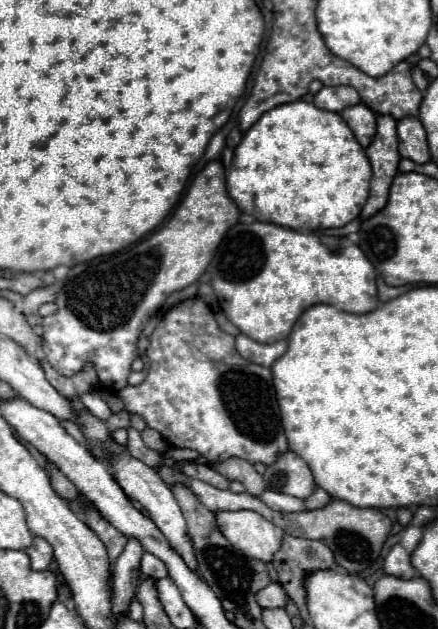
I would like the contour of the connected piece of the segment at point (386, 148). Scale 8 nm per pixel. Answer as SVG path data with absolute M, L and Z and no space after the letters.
M377 114L377 134L367 146L367 158L373 166L373 178L371 178L371 194L367 204L361 210L363 218L373 216L387 204L389 186L397 174L399 166L399 136L397 136L397 122L395 118L387 114Z

